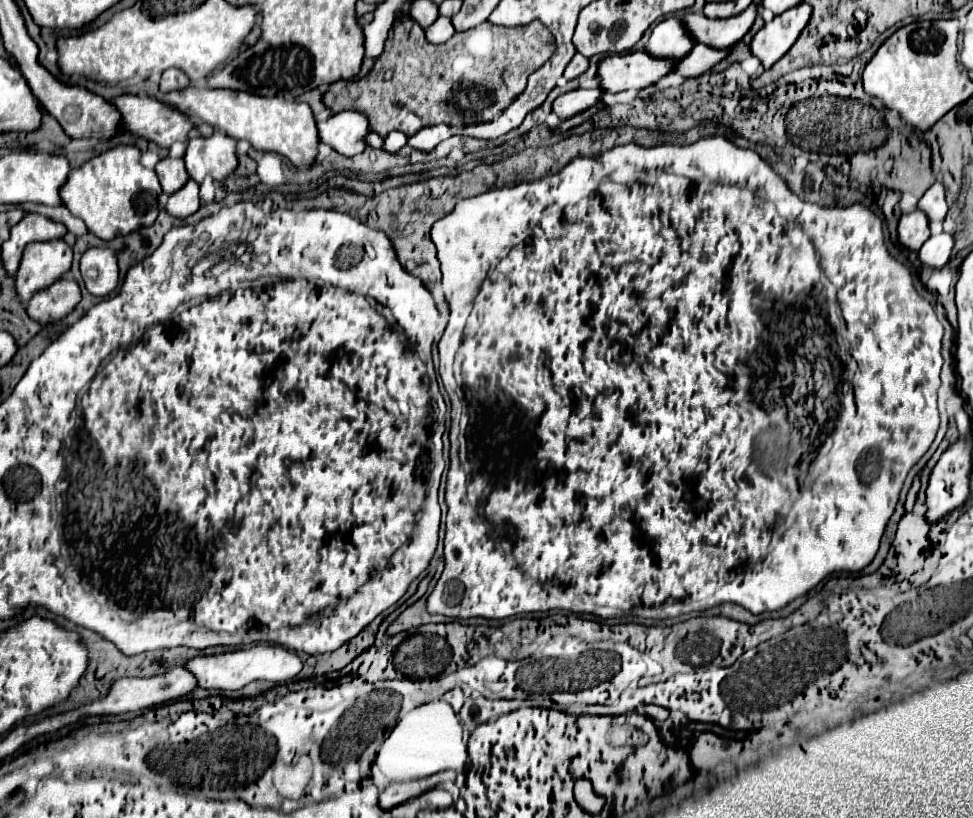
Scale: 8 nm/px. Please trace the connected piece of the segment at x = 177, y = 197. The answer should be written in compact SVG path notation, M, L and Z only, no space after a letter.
M189 178L189 182L181 190L167 196L165 210L179 220L195 214L199 210L199 184L193 178Z

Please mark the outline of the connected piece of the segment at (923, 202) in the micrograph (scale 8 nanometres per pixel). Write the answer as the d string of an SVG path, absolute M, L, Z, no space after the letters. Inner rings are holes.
M935 182L917 202L917 208L929 216L929 220L943 220L947 214L945 202L945 188L941 182Z

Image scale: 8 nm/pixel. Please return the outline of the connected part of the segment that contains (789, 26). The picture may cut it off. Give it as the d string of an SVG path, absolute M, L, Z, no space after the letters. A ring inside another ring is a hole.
M805 2L775 16L753 36L751 54L757 56L765 68L771 68L793 46L793 42L809 22L809 16L811 6L807 6Z

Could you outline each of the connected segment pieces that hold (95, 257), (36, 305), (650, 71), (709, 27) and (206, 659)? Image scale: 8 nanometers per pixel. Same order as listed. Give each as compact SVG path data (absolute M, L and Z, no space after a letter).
M91 248L81 256L81 276L87 292L93 296L107 296L119 278L115 252L109 248Z
M63 276L29 300L27 314L39 324L53 324L69 316L79 300L81 292L77 282L69 276Z
M643 50L623 56L605 56L597 68L599 88L603 92L621 92L629 88L643 90L669 74L673 66L675 60L657 60Z
M749 6L743 14L725 18L725 20L709 20L703 14L685 12L683 22L687 22L687 34L695 38L695 42L703 42L705 46L715 46L715 50L723 50L739 42L745 32L755 22L755 6Z
M255 644L247 648L235 648L221 654L211 656L195 656L187 662L187 668L199 678L199 688L213 690L241 690L253 680L269 680L269 682L285 682L297 676L303 668L298 655L291 650L273 644Z

